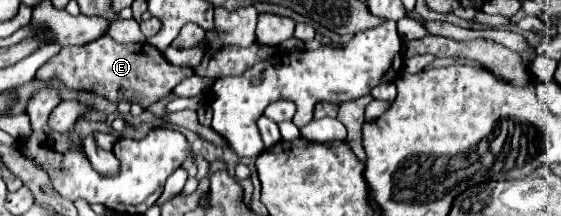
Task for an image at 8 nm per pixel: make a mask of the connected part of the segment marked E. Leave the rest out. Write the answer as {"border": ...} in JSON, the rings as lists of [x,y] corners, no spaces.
{"border":[[[108,34],[84,46],[66,46],[58,56],[46,62],[36,78],[50,80],[60,78],[68,88],[94,90],[106,96],[112,102],[130,100],[138,102],[142,108],[148,108],[152,102],[164,98],[180,84],[184,78],[192,76],[192,68],[180,68],[170,64],[162,52],[150,44],[118,44]]]}

